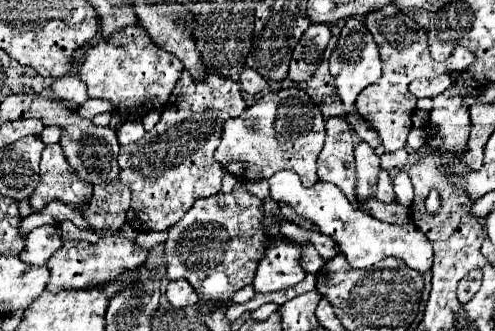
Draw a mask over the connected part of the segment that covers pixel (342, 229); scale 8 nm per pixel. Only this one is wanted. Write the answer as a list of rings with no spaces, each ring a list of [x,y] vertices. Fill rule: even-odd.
[[[279,171],[269,177],[269,191],[271,199],[277,203],[287,203],[299,217],[313,221],[321,233],[329,235],[339,247],[341,253],[347,257],[351,267],[371,267],[385,257],[397,257],[405,261],[411,269],[425,273],[431,269],[433,263],[433,249],[429,239],[417,229],[415,223],[407,225],[391,225],[377,221],[371,215],[365,215],[361,209],[353,209],[341,189],[327,181],[317,181],[313,187],[303,187],[297,173]]]

